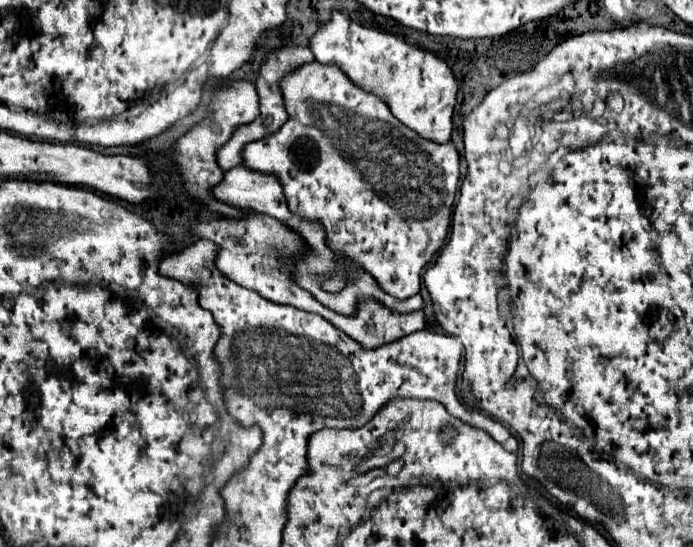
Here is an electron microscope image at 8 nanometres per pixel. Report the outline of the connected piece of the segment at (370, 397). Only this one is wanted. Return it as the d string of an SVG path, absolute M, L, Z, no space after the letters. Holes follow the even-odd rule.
M202 239L162 259L160 273L200 285L198 301L204 309L214 313L222 329L214 353L224 367L222 385L226 387L226 407L238 423L256 423L264 433L264 445L258 455L252 457L248 469L238 475L238 481L246 485L246 493L258 493L258 509L286 509L288 491L308 469L306 441L314 431L324 427L362 427L392 397L436 399L454 417L484 429L504 449L512 453L518 451L518 439L504 425L482 411L466 409L456 399L456 379L462 357L462 343L456 337L418 331L378 349L362 349L362 345L346 337L340 329L334 329L324 317L288 305L274 305L258 297L258 293L242 289L228 277L222 277L214 265L214 245ZM266 391L270 395L268 403L272 405L262 407ZM320 403L326 403L328 415L320 415L320 409L314 413L314 405L322 407ZM262 481L266 481L268 489L274 489L274 497L266 493L266 501L262 501Z

